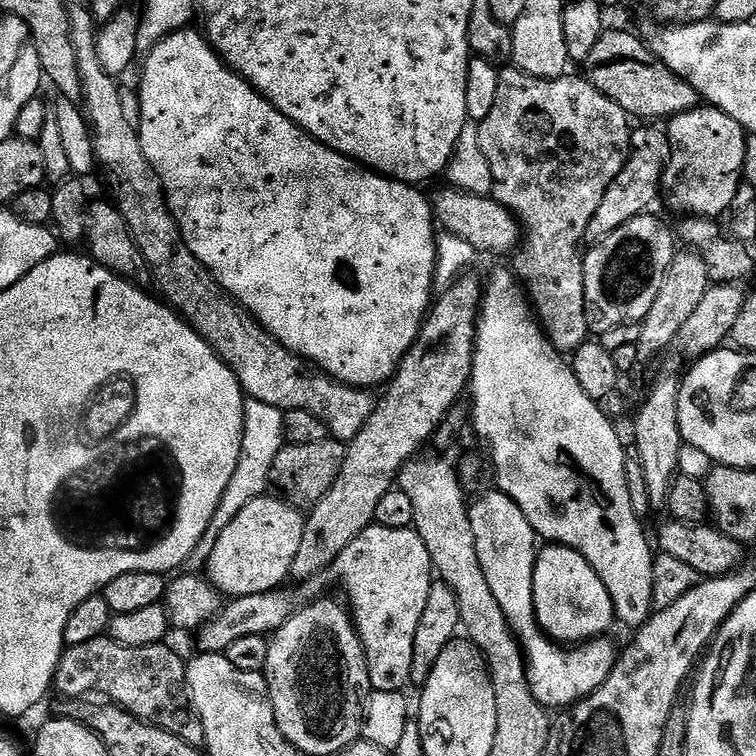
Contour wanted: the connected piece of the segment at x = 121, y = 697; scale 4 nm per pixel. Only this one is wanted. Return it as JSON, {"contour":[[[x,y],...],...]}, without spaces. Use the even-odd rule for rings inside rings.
{"contour":[[[107,635],[94,638],[94,642],[82,642],[82,646],[73,648],[65,647],[56,667],[55,691],[61,692],[64,698],[88,698],[92,691],[97,688],[101,697],[107,698],[111,703],[120,705],[130,714],[134,714],[145,724],[153,724],[164,728],[170,734],[182,738],[186,742],[200,746],[204,743],[204,731],[202,722],[192,711],[192,705],[188,703],[186,685],[188,682],[188,670],[185,657],[180,657],[172,648],[167,648],[167,643],[151,644],[150,646],[122,646],[114,642]]]}

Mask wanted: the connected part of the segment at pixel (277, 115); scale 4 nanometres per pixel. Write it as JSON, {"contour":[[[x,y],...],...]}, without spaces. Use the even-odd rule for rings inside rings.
{"contour":[[[195,27],[179,28],[176,32],[171,32],[169,36],[163,36],[152,49],[143,57],[144,69],[140,72],[140,124],[138,120],[138,131],[140,133],[140,141],[142,142],[142,150],[146,154],[148,161],[154,166],[154,170],[160,175],[160,185],[164,187],[164,197],[168,199],[168,208],[172,211],[172,216],[176,219],[176,224],[180,227],[182,238],[186,242],[186,246],[194,254],[194,258],[198,258],[198,262],[202,262],[202,266],[206,266],[208,273],[220,283],[220,285],[234,297],[241,306],[248,310],[248,313],[260,323],[264,329],[272,335],[278,342],[282,342],[282,346],[286,346],[294,354],[298,354],[309,364],[315,364],[317,368],[327,372],[329,376],[340,381],[341,384],[349,384],[352,388],[362,388],[365,390],[375,389],[375,384],[379,386],[387,385],[388,381],[396,375],[396,370],[400,366],[405,354],[414,346],[414,342],[420,333],[422,318],[427,316],[433,303],[434,292],[432,296],[432,288],[436,284],[436,269],[438,267],[438,233],[437,225],[434,223],[432,215],[432,202],[427,195],[423,196],[419,187],[411,184],[403,184],[397,180],[389,180],[386,176],[381,176],[378,172],[373,172],[370,168],[365,168],[363,164],[352,160],[348,156],[344,156],[340,152],[335,152],[332,148],[327,148],[322,142],[318,142],[306,130],[302,130],[290,118],[286,118],[286,114],[282,114],[261,92],[250,87],[238,73],[232,71],[220,55],[212,49],[208,43],[203,31],[194,30]]]}

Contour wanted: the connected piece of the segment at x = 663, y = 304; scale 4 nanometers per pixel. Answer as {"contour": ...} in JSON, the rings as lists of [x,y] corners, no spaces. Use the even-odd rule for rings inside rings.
{"contour":[[[680,250],[673,256],[670,269],[662,280],[662,287],[650,313],[640,323],[640,336],[637,348],[639,360],[647,364],[656,354],[675,343],[676,336],[687,318],[694,314],[695,307],[701,302],[703,295],[710,286],[705,260],[694,250]]]}

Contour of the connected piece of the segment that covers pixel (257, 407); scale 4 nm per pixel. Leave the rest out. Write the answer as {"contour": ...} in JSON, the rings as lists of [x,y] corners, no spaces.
{"contour":[[[248,400],[244,406],[244,437],[242,438],[242,454],[238,458],[238,470],[234,470],[234,478],[230,478],[230,486],[226,486],[226,494],[222,494],[222,502],[210,522],[210,530],[202,534],[198,546],[186,558],[183,571],[190,576],[199,576],[205,571],[210,562],[210,554],[214,554],[214,545],[218,542],[222,530],[238,518],[238,510],[242,506],[250,506],[254,498],[265,495],[269,491],[272,479],[270,470],[274,466],[274,458],[286,447],[284,439],[284,413],[274,406],[266,406],[266,402]]]}

